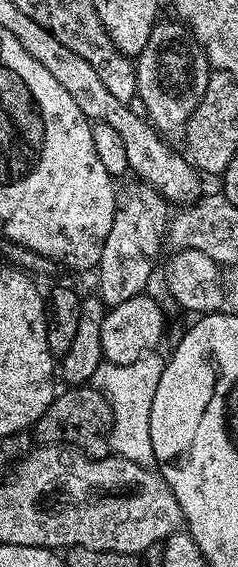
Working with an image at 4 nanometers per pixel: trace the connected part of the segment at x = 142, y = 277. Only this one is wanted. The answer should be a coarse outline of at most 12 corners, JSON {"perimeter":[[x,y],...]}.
{"perimeter":[[134,181],[101,249],[104,304],[148,290],[169,204]]}

